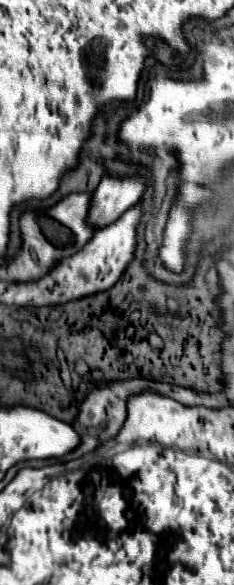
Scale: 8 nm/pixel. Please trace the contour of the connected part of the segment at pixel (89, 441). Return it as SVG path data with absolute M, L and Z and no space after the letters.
M131 379L131 381L115 381L103 389L95 389L89 393L89 397L81 403L79 407L79 415L73 423L75 431L81 435L81 445L71 451L71 455L65 455L63 459L47 459L47 461L53 461L53 463L65 463L65 461L71 461L71 459L79 459L91 451L95 451L101 443L109 441L109 439L115 439L115 435L121 431L123 423L125 423L125 415L127 415L127 399L129 395L139 395L141 391L147 391L147 385L145 381L141 379Z

